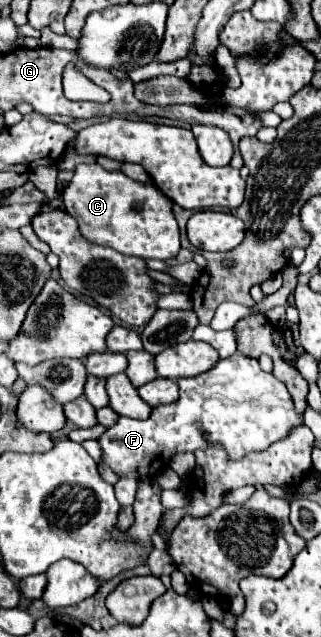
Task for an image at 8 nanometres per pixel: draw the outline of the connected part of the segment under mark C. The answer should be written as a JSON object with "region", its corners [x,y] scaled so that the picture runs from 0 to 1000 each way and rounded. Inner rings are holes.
{"region":[[[246,257],[227,283],[196,295],[196,320],[246,349],[271,377],[358,389],[377,399],[520,411],[539,408],[564,389],[533,314],[520,314],[477,289],[408,283],[377,267],[340,270],[308,257]]]}

